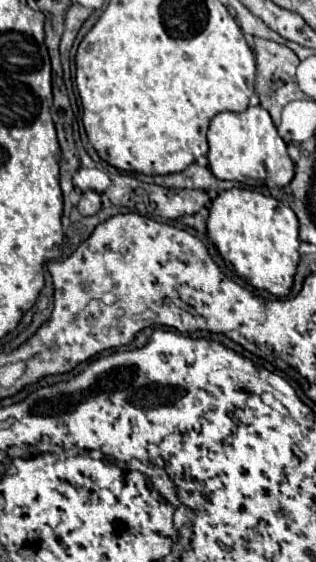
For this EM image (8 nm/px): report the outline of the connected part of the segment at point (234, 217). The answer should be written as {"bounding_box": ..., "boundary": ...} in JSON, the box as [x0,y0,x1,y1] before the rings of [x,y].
{"bounding_box":[208,188,300,296],"boundary":[[[248,188],[224,190],[210,206],[208,238],[216,244],[222,258],[232,262],[236,272],[254,288],[274,296],[286,296],[290,292],[300,260],[298,218],[290,206]]]}

